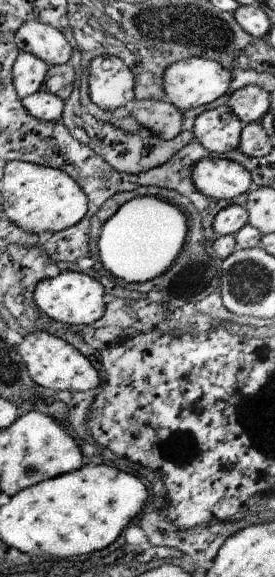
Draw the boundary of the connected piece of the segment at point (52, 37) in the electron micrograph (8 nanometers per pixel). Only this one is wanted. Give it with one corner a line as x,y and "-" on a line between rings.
34,20
20,27
16,44
20,51
40,57
49,67
68,63
72,56
68,40
58,29

